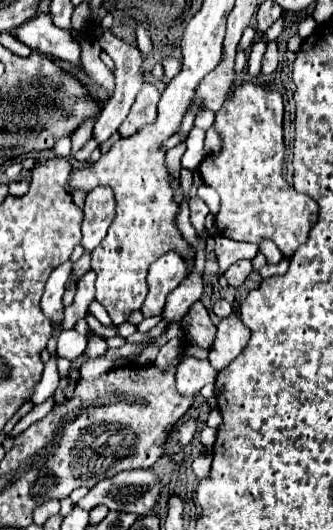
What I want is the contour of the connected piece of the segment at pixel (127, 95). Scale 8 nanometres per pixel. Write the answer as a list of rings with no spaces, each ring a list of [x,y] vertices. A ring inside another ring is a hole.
[[[104,32],[104,34],[98,38],[98,44],[100,44],[100,48],[102,48],[102,50],[114,60],[114,64],[116,64],[116,72],[114,72],[114,76],[116,76],[116,90],[114,90],[112,98],[104,104],[102,114],[100,114],[98,122],[94,124],[94,136],[96,136],[98,142],[102,144],[102,142],[106,142],[106,140],[118,130],[118,126],[122,124],[122,120],[128,116],[128,110],[130,110],[130,106],[134,104],[134,98],[136,98],[136,94],[140,92],[140,88],[142,88],[142,84],[144,84],[144,70],[142,70],[142,62],[144,62],[144,60],[142,60],[142,54],[140,54],[138,46],[130,46],[130,44],[118,40],[112,32]]]

